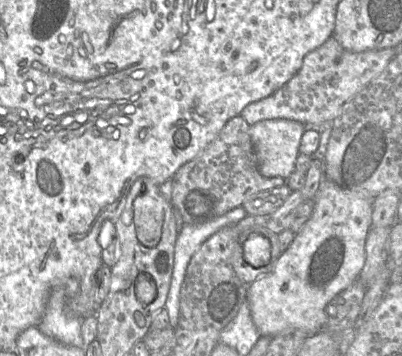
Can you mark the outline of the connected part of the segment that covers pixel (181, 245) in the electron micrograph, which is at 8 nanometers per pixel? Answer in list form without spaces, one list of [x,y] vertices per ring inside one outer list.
[[[238,207],[207,223],[194,225],[184,224],[181,231],[178,233],[174,251],[171,284],[164,306],[168,311],[169,324],[173,329],[178,324],[180,290],[192,256],[213,234],[226,226],[236,225],[247,216],[248,214],[245,209],[243,207]]]

